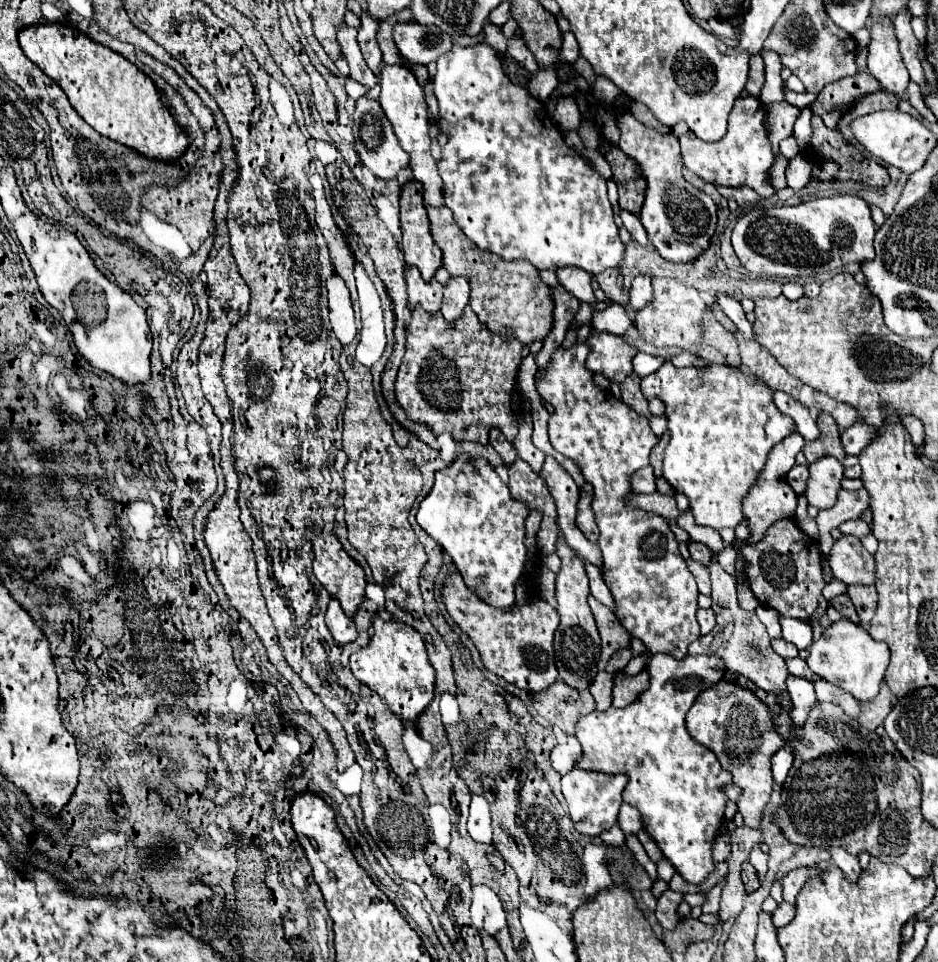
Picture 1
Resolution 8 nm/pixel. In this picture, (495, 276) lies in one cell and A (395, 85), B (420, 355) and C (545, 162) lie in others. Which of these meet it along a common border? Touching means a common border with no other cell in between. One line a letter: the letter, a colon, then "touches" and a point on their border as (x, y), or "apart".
A: touches (434, 205)
B: touches (493, 330)
C: touches (486, 249)

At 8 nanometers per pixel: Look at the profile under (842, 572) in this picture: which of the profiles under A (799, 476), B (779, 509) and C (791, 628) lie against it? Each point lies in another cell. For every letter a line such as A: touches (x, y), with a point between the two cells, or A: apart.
A: apart
B: apart
C: apart

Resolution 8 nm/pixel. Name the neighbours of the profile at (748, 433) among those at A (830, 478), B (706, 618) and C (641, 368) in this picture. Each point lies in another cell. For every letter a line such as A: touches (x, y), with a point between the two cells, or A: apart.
A: apart
B: apart
C: touches (653, 371)

